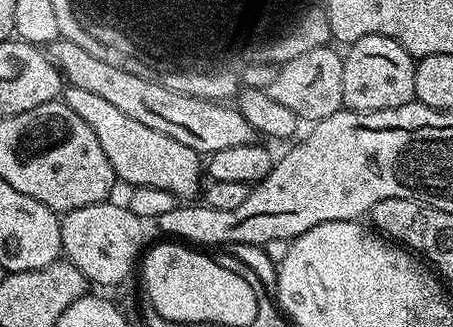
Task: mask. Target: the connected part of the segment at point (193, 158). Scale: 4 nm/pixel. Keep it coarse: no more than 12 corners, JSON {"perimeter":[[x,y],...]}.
{"perimeter":[[68,85],[65,105],[98,135],[128,187],[201,192],[202,157]]}

